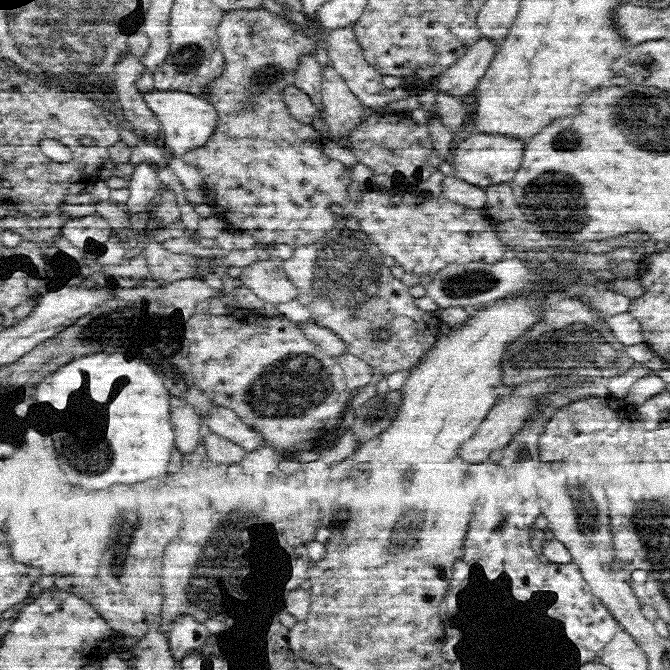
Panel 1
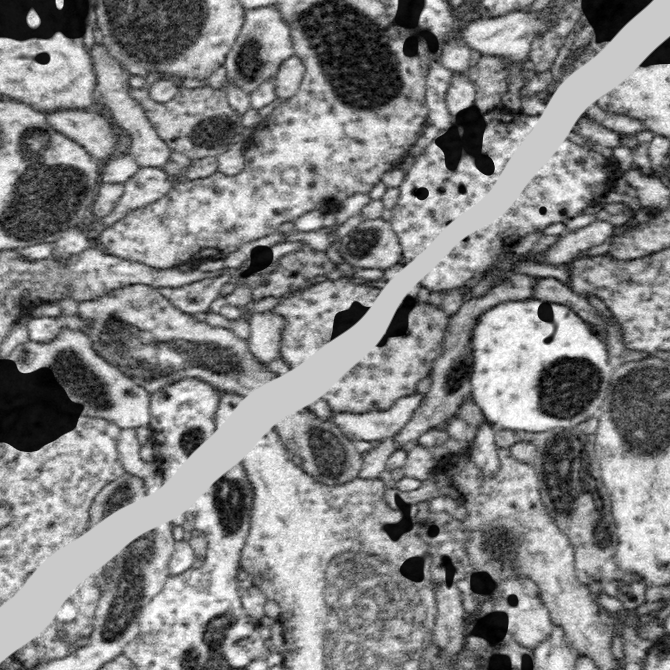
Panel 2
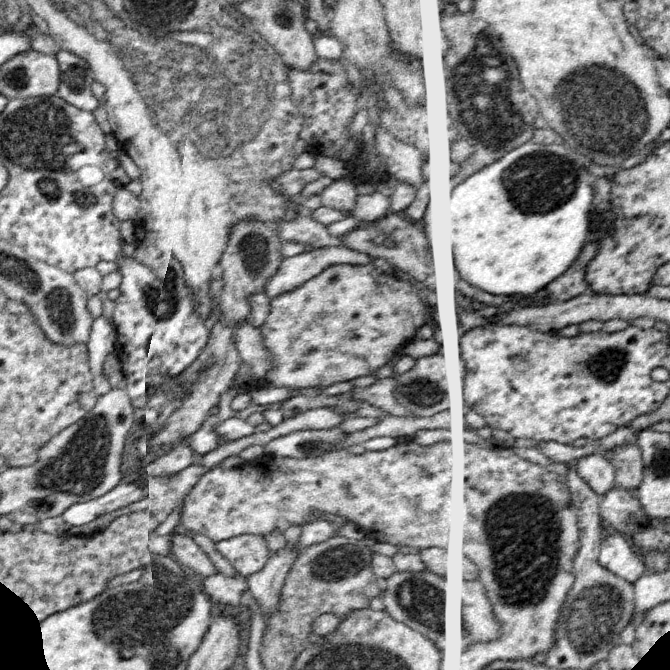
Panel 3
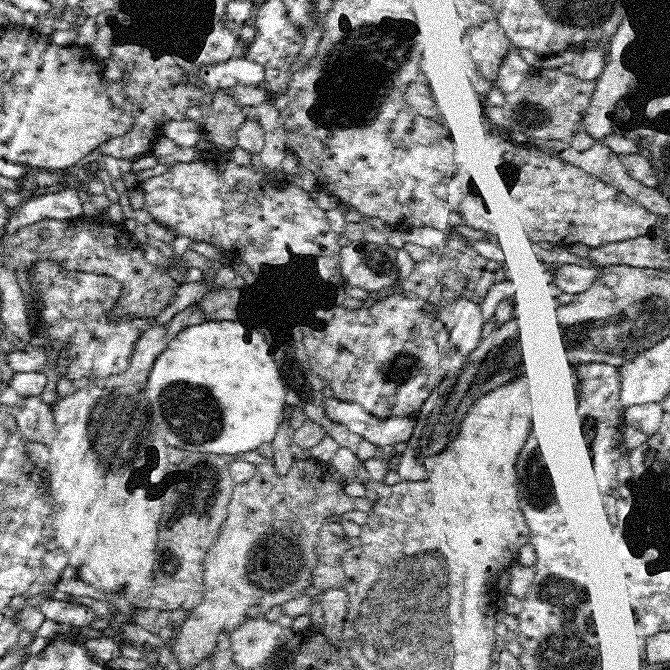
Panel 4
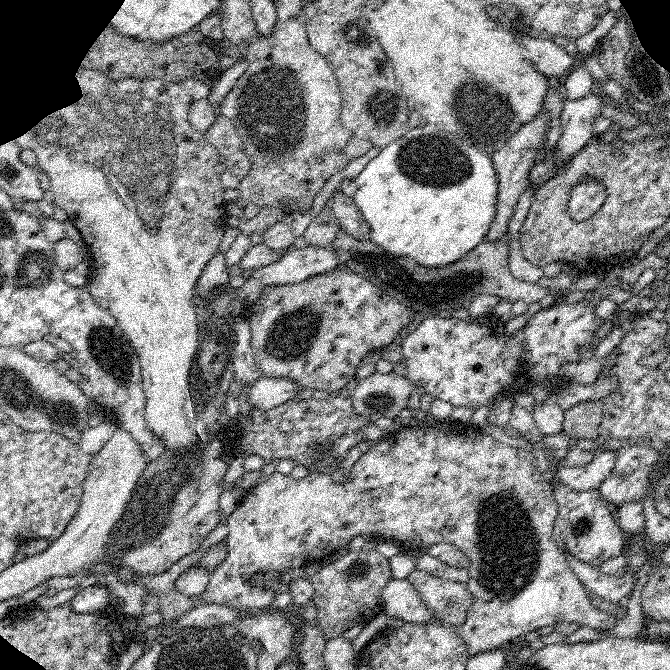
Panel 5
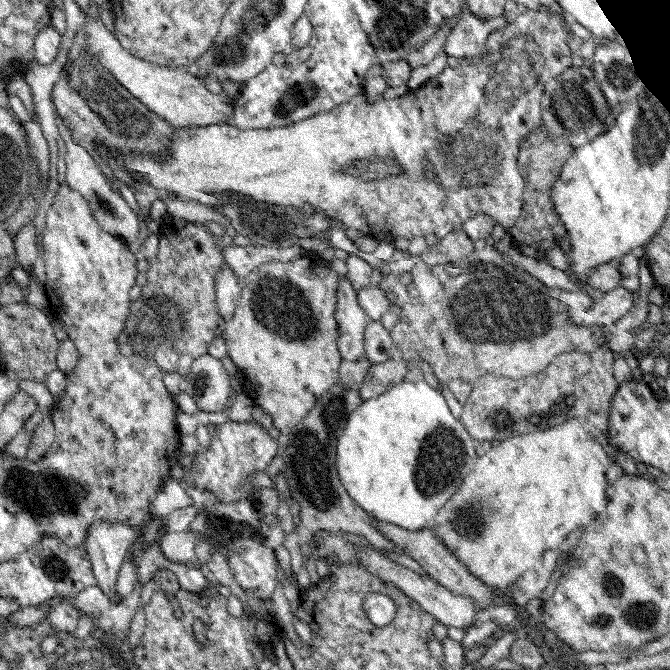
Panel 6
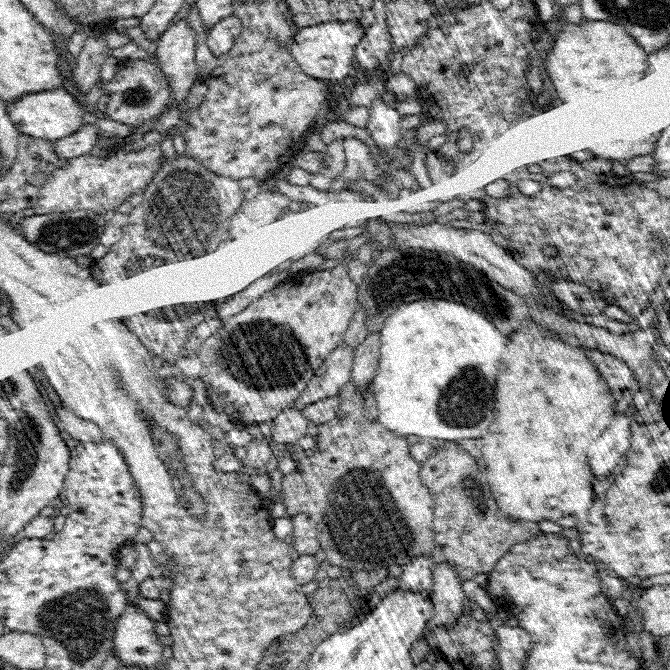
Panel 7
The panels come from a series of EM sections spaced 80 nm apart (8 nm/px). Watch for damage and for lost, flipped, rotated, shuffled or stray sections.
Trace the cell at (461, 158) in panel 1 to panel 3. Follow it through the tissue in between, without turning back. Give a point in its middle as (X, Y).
(216, 654)

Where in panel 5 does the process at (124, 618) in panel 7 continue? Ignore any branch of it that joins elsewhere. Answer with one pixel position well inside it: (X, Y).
(15, 178)

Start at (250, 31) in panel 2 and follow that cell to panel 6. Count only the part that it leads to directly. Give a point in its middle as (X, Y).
(2, 430)

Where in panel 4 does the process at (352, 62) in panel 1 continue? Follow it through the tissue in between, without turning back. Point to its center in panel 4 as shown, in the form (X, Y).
(514, 71)

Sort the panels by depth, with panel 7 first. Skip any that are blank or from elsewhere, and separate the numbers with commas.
7, 1, 6, 5, 4, 2, 3

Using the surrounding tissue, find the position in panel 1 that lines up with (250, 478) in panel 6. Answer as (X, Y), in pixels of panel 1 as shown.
(164, 271)

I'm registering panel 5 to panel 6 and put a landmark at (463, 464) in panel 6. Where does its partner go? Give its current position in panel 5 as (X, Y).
(430, 134)

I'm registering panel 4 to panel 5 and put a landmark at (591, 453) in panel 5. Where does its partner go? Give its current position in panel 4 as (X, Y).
(236, 92)

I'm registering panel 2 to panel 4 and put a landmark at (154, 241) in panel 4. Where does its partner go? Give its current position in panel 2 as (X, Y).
(595, 222)

